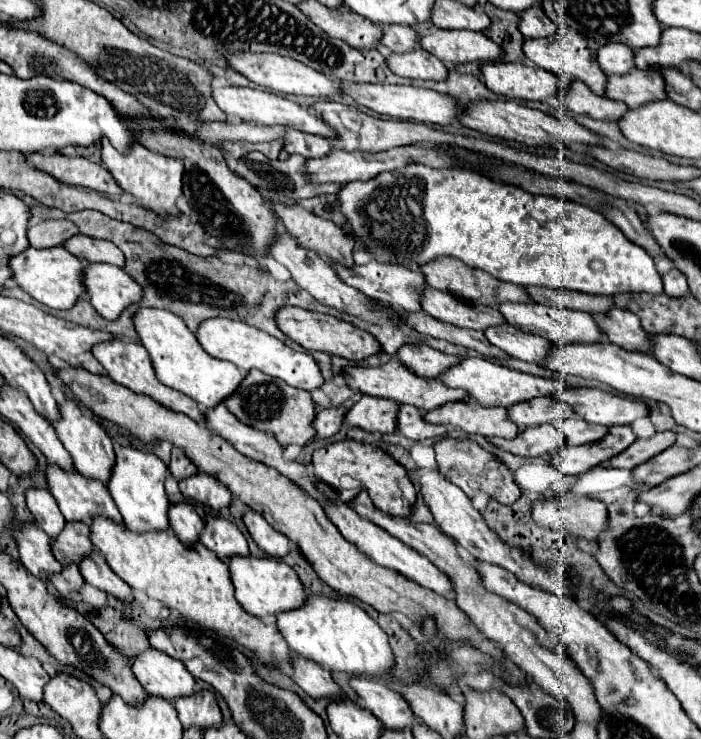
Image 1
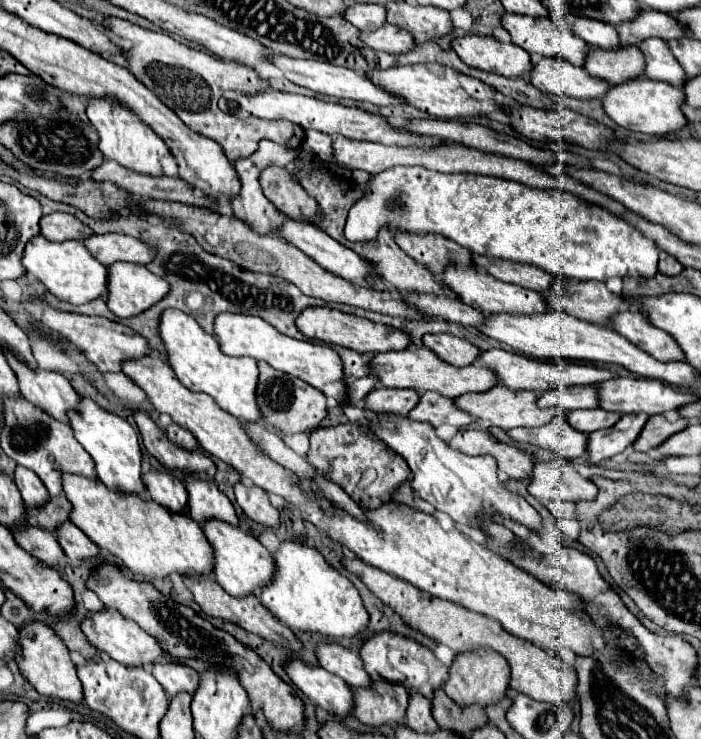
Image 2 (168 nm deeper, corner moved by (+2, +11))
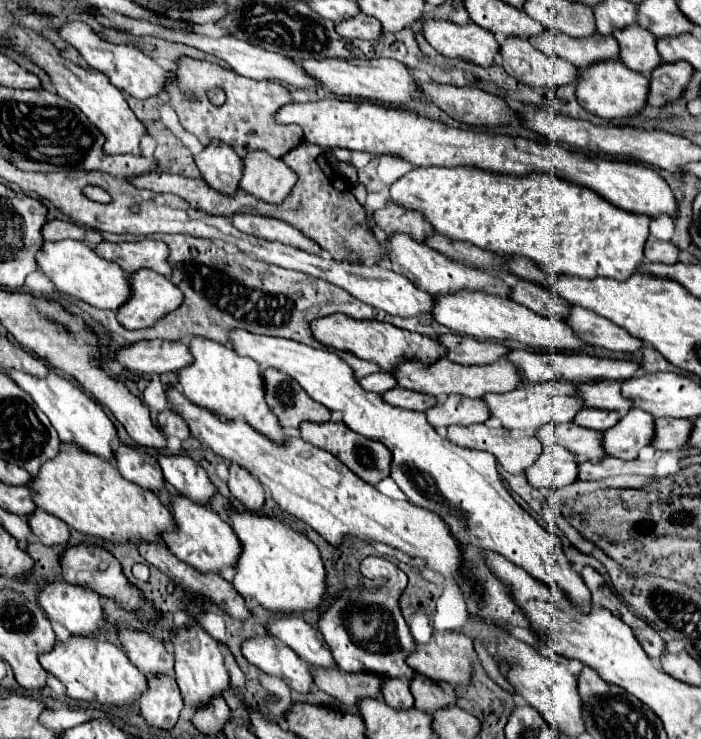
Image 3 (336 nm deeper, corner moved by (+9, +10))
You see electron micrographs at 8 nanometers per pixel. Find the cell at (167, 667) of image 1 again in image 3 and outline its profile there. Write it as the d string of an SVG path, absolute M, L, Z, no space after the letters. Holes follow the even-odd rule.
M49 579L41 587L41 591L37 595L37 601L45 609L49 619L59 621L73 635L91 635L91 633L93 635L101 635L101 627L105 625L105 613L101 609L99 595L95 591L79 587L79 585L71 585L71 583L61 581L61 579Z

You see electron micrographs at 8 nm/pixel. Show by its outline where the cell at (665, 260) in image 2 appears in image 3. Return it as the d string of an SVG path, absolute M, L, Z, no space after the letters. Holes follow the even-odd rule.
M649 237L645 243L645 259L651 263L675 263L679 261L679 247L671 241L659 241Z

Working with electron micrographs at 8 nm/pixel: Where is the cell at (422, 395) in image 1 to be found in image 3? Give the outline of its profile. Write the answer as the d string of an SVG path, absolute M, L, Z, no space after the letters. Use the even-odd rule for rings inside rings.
M439 359L433 365L421 365L421 363L401 363L397 367L397 375L399 377L399 387L411 389L411 391L419 391L419 393L427 393L427 395L435 395L435 397L445 397L451 393L463 395L463 397L483 397L487 393L507 393L517 389L517 385L521 383L521 375L517 373L517 367L507 361L507 359L499 359L491 365L459 365L453 363L449 359Z

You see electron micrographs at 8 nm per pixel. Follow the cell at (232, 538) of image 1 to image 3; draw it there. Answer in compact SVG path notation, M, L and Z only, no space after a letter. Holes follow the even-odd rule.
M161 455L159 465L165 481L169 481L181 495L207 505L215 493L215 485L209 481L205 469L187 455Z

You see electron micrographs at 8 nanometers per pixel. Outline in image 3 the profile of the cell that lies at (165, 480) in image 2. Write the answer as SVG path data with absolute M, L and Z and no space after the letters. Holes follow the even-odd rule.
M121 443L113 449L113 459L115 459L119 473L127 481L137 483L139 487L151 489L151 491L163 489L165 479L163 479L163 473L159 469L159 463L147 451L133 449L133 447Z

